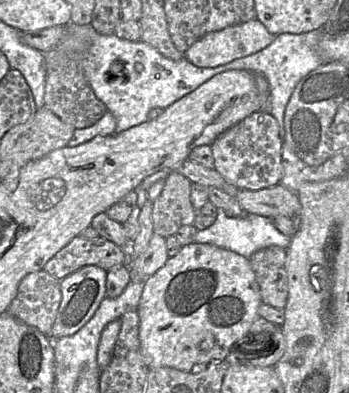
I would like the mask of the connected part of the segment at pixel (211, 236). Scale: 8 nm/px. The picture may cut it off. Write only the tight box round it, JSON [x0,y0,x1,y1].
[195,209,291,259]

